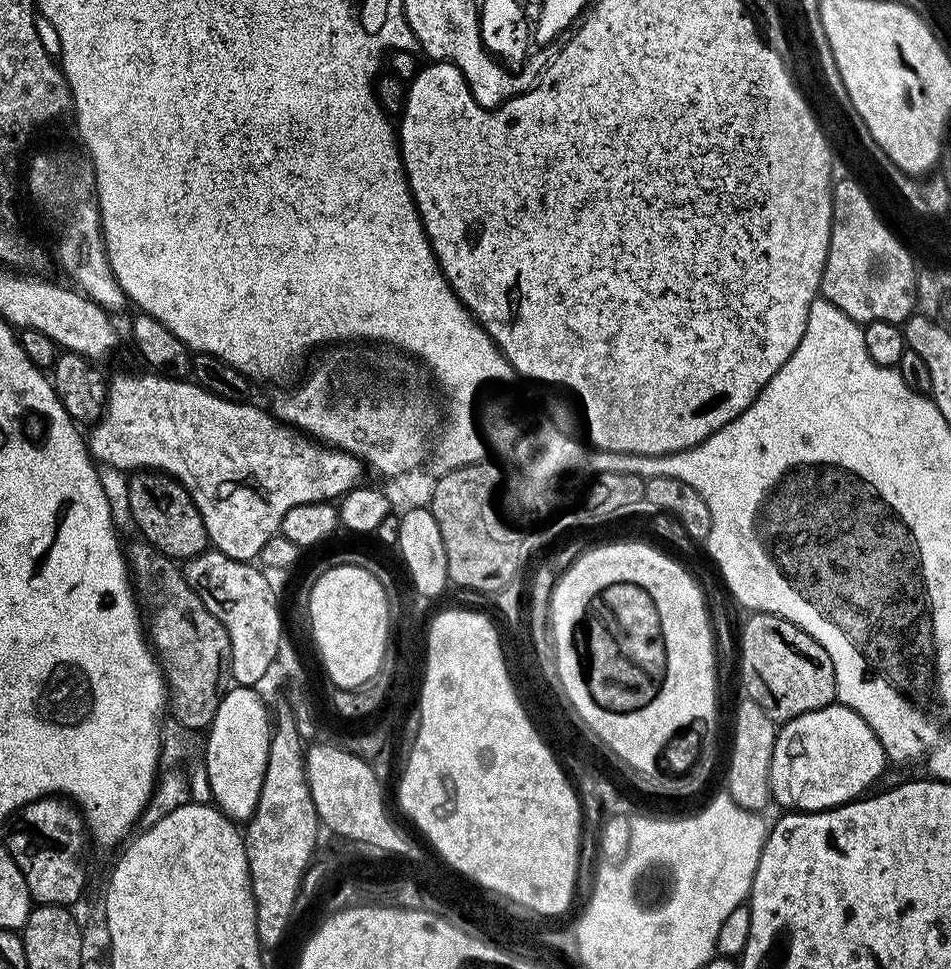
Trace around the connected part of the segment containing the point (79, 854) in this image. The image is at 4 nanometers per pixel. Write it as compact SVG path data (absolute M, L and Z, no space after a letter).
M43 796L23 804L3 821L2 842L14 858L14 866L26 878L26 890L36 904L75 905L88 880L90 837L80 809L67 798Z

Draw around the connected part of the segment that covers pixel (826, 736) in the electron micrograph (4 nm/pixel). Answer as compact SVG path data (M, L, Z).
M833 702L822 710L783 721L770 758L772 800L780 803L781 809L827 812L830 808L840 807L840 776L832 764L820 768L824 764L823 756L841 756L844 759L843 799L848 802L863 797L871 789L868 787L883 774L886 765L884 747L882 742L878 742L874 730L870 730L868 723L845 704Z

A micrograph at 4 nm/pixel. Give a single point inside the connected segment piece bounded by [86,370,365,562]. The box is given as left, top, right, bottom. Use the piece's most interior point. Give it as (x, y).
(243, 469)

